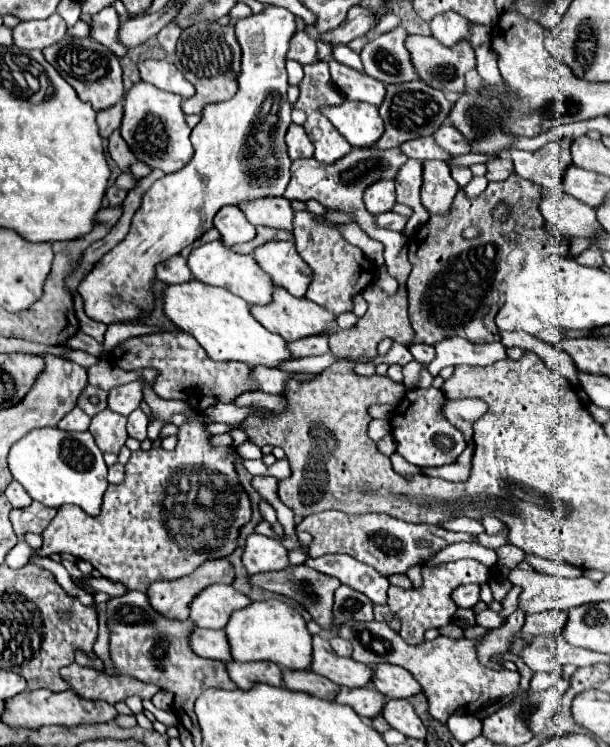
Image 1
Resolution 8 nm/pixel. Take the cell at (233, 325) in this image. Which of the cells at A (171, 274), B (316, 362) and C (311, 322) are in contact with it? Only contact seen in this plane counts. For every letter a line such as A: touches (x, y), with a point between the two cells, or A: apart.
A: touches (181, 282)
B: touches (282, 362)
C: touches (265, 327)

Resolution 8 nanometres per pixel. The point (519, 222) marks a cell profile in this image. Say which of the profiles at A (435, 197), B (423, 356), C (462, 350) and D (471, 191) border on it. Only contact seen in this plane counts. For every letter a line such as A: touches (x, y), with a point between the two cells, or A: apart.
A: touches (449, 206)
B: touches (423, 343)
C: touches (465, 339)
D: touches (478, 195)

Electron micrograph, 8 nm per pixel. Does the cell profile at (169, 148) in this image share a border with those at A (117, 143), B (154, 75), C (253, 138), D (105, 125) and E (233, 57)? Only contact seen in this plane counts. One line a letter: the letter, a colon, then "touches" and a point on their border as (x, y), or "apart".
A: touches (127, 144)
B: touches (162, 89)
C: touches (191, 156)
D: touches (122, 115)
E: touches (181, 108)

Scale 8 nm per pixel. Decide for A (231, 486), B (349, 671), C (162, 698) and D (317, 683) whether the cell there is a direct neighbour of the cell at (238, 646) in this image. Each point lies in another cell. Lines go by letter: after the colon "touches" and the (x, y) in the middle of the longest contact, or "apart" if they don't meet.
A: apart
B: touches (311, 652)
C: apart
D: touches (295, 669)

